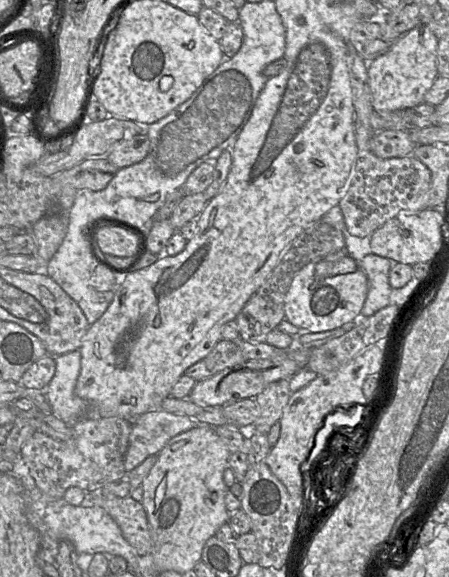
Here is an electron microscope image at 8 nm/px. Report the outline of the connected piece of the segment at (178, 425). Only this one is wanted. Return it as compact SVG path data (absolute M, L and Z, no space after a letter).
M161 408L134 418L125 455L126 473L140 465L147 457L157 455L176 435L200 425L209 424Z

